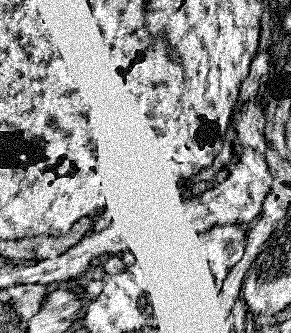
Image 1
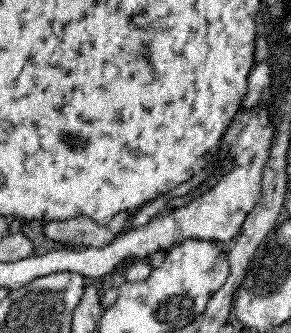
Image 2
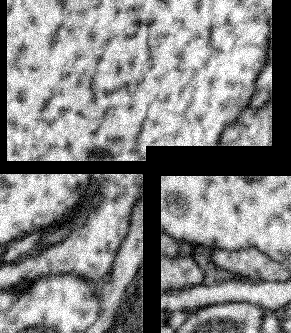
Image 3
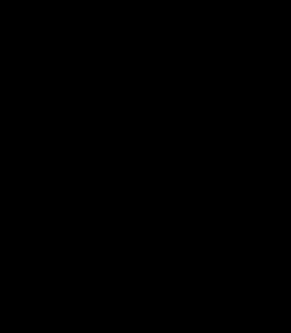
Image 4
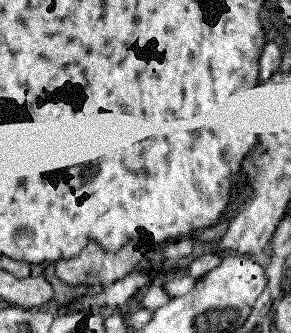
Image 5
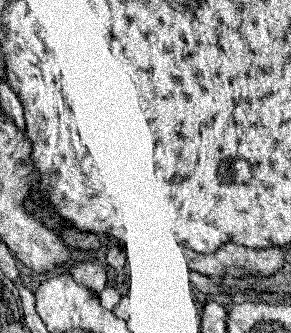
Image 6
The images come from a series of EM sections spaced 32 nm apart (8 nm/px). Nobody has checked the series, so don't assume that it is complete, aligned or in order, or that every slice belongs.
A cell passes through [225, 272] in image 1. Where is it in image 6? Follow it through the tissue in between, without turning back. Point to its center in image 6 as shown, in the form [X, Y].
[78, 323]

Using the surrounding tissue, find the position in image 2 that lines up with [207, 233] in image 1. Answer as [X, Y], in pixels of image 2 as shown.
[181, 253]

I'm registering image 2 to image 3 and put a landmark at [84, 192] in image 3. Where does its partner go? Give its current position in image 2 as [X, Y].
[212, 159]

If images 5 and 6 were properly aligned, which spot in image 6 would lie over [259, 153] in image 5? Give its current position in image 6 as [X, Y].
[27, 164]

